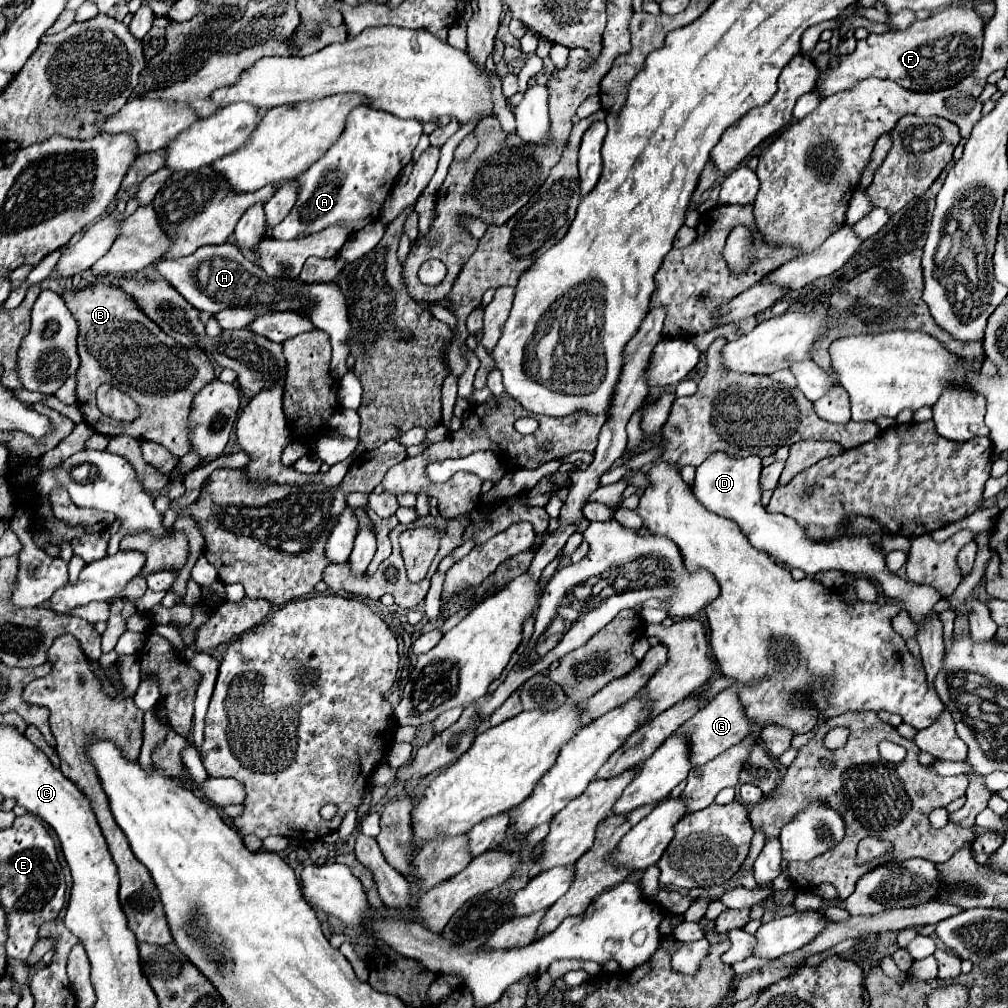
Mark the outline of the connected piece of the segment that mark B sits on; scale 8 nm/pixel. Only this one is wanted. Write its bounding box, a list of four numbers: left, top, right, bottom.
[63,281,213,457]

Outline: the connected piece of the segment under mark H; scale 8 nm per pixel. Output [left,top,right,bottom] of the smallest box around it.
[157,245,351,379]

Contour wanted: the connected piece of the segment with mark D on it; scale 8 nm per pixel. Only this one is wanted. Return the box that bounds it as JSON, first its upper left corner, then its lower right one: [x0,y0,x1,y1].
[693,453,941,619]

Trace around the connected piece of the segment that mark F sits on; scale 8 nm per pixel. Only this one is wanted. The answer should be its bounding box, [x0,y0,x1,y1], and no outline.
[815,5,983,97]

